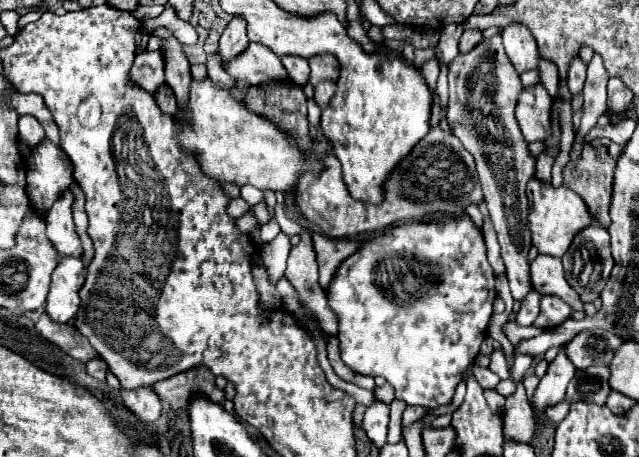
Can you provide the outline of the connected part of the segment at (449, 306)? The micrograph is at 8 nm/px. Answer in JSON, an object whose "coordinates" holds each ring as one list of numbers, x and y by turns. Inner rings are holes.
{"coordinates":[[463,215,455,221,447,221,447,223,405,223,405,225,397,225,381,235,375,235,373,239,365,241,349,259,345,259,345,263,341,263,341,267,335,271,331,283,329,283,329,307,333,309,333,313,339,319,339,343,341,343,341,359,343,363,353,369,355,373,361,375,371,375,371,377,385,377,387,383,391,383,391,387,395,389,395,397,405,401,407,405,423,405,425,409,435,409,439,405,447,405,453,399,455,387,461,381,461,373,475,361,479,347,485,339,485,331,489,325,489,319,493,315,493,299,497,297,495,291,495,273,487,261,487,253,485,253,485,241,481,231,473,225,473,221,469,219,469,215]]}

